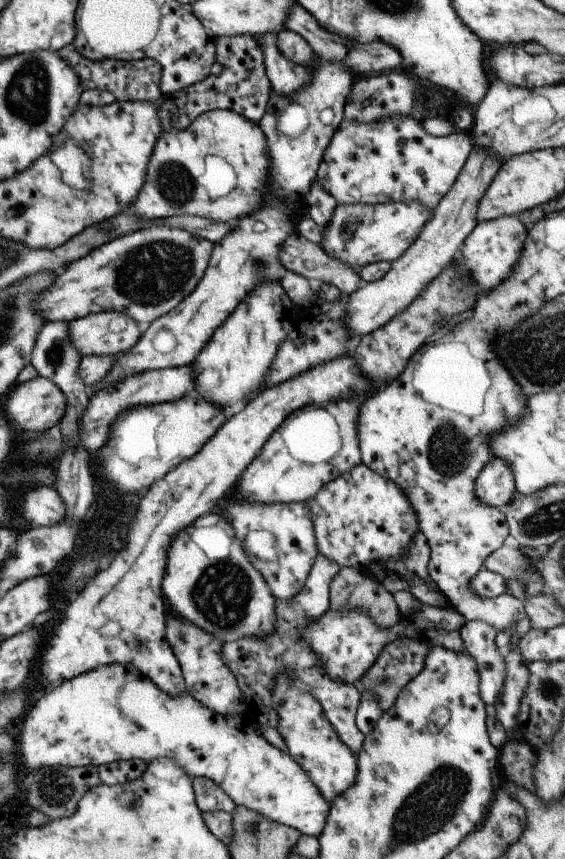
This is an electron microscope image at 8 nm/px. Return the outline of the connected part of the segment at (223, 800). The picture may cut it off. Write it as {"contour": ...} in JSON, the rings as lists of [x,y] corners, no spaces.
{"contour":[[[196,776],[192,780],[192,786],[194,786],[194,794],[196,794],[196,804],[198,804],[201,812],[232,814],[236,810],[237,804],[234,804],[230,797],[210,778]]]}

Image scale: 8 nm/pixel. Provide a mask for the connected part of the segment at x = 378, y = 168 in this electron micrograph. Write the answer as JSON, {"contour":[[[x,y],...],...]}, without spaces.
{"contour":[[[392,116],[374,124],[343,119],[322,156],[316,180],[338,204],[374,206],[389,202],[418,201],[433,212],[453,187],[472,149],[472,137],[468,131],[457,130],[447,137],[435,137],[424,130],[423,121],[412,116]]]}

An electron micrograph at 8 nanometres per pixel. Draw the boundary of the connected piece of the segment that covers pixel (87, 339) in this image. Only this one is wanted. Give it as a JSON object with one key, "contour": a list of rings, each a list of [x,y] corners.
{"contour":[[[106,311],[92,313],[68,323],[68,340],[80,356],[114,356],[126,354],[138,342],[144,327],[132,320],[126,312]]]}

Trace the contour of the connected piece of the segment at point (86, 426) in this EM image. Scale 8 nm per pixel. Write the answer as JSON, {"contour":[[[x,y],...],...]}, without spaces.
{"contour":[[[192,363],[188,366],[174,368],[163,368],[162,370],[149,370],[142,372],[136,376],[128,376],[126,380],[122,380],[120,384],[114,384],[112,388],[106,386],[104,390],[96,392],[94,396],[89,397],[88,408],[82,416],[82,424],[80,424],[80,444],[90,450],[96,452],[104,446],[106,442],[106,434],[108,434],[108,422],[112,424],[118,414],[128,408],[128,406],[136,406],[136,404],[162,404],[176,402],[178,398],[186,398],[194,393],[194,372],[192,372]]]}

